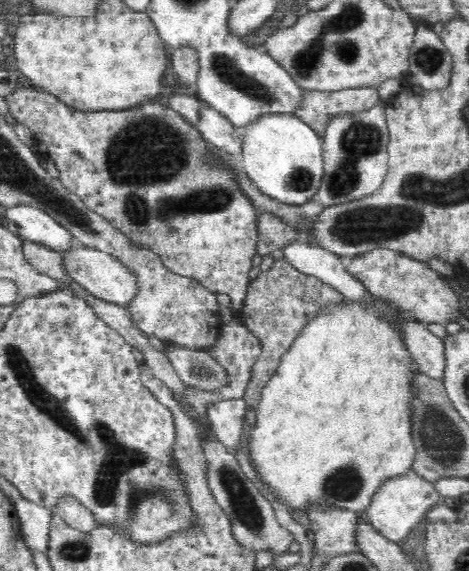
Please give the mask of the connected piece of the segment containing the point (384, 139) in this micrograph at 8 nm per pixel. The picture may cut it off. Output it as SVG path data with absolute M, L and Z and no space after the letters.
M379 99L374 107L366 111L342 113L334 115L330 123L326 123L326 132L323 135L323 161L324 176L321 181L321 189L313 200L324 208L342 205L366 198L374 194L382 185L384 178L389 171L388 147L390 143L390 133L388 132L385 109L389 100Z

